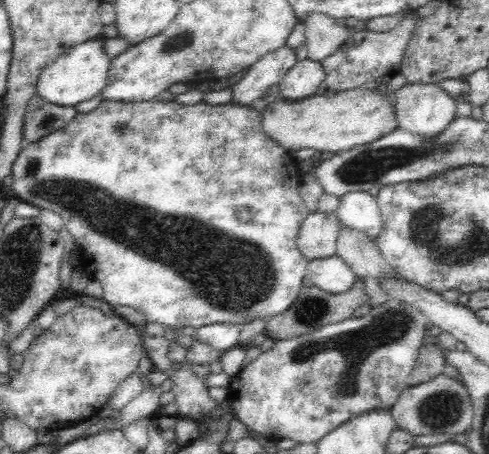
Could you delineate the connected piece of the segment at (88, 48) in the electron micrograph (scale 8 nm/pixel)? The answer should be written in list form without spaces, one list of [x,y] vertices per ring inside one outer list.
[[[94,36],[64,51],[41,72],[36,85],[36,94],[50,103],[64,107],[74,107],[81,101],[100,95],[108,81],[111,65],[111,59],[104,50],[104,41],[104,36]]]

